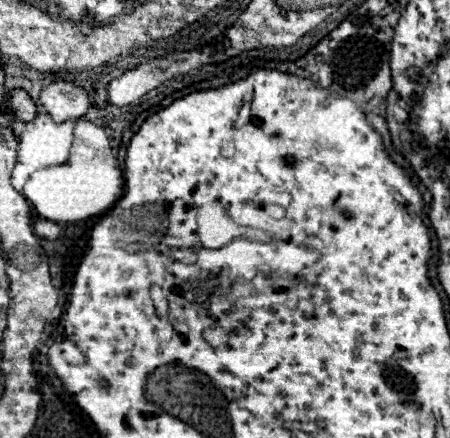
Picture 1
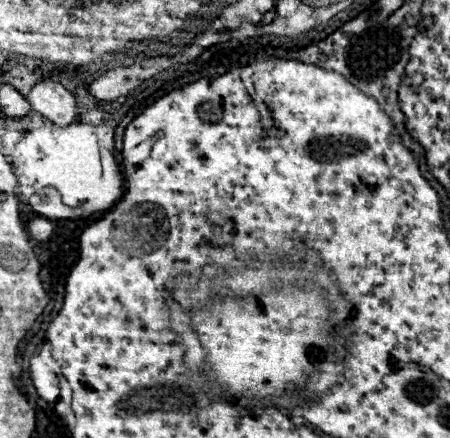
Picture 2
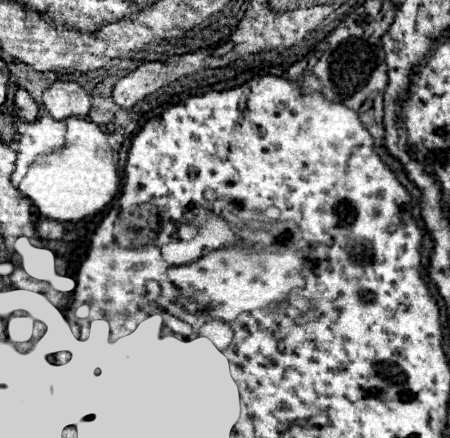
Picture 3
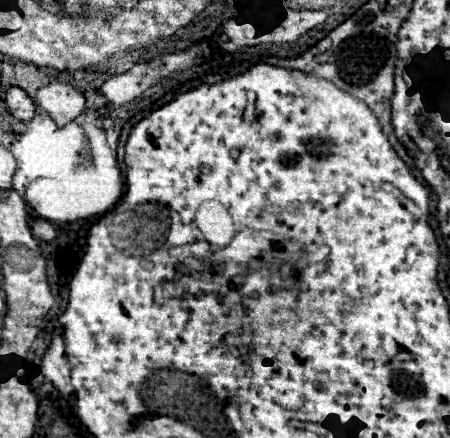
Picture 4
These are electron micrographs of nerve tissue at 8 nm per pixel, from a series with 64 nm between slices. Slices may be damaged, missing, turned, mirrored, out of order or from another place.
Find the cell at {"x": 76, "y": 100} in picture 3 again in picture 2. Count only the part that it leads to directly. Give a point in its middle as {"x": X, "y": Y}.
{"x": 50, "y": 98}

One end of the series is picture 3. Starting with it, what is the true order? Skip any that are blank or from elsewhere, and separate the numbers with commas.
3, 1, 4, 2

